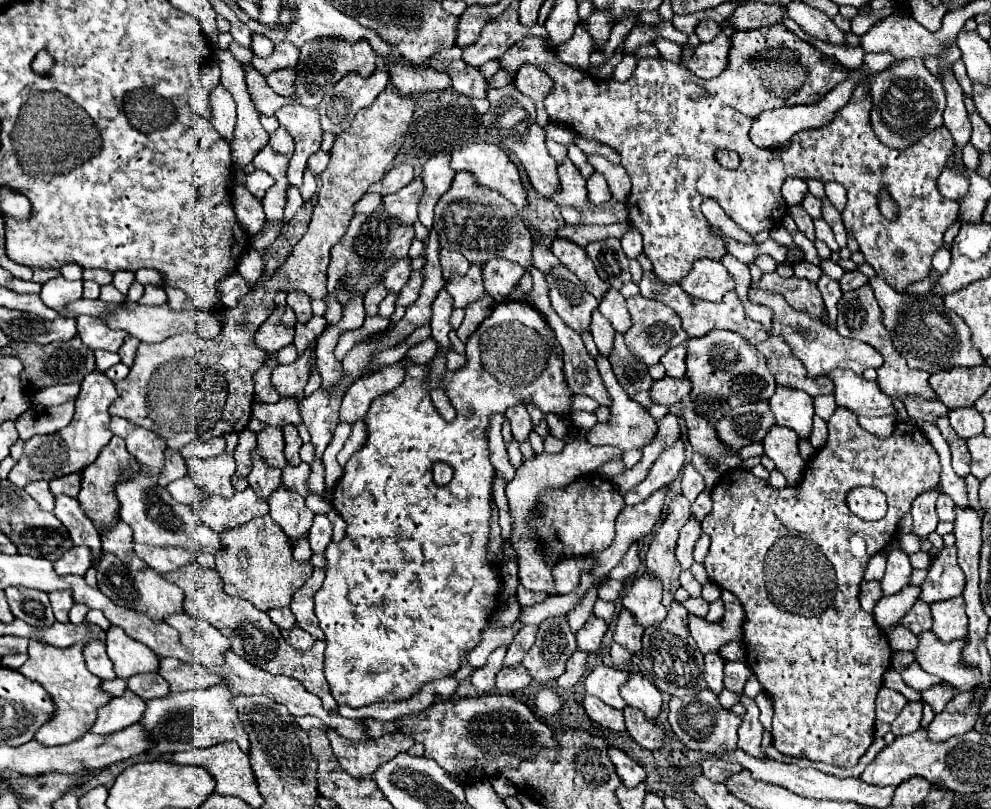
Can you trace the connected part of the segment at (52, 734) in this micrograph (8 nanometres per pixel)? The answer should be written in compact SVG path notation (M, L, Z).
M30 640L28 646L28 660L18 668L26 678L38 682L44 686L44 690L50 692L52 702L56 704L56 716L36 732L36 740L40 744L68 744L88 732L88 726L94 724L96 720L96 710L104 706L112 696L100 690L100 678L94 676L82 658L82 642L74 644L72 648L54 648L50 644Z

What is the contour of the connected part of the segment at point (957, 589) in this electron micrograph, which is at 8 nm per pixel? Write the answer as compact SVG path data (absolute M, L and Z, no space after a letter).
M946 546L938 552L920 588L920 600L926 600L926 604L962 596L964 572L960 572L956 560L956 546Z

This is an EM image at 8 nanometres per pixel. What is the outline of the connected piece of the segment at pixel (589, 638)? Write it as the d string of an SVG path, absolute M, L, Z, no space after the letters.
M590 616L588 622L576 632L576 640L578 640L578 648L584 652L596 652L600 646L602 636L606 634L608 624L606 620L598 618L598 616Z

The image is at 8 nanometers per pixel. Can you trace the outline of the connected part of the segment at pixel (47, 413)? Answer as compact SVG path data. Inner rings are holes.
M76 398L68 400L66 404L52 406L52 408L44 408L40 404L30 406L16 420L20 438L30 440L36 434L54 434L54 432L66 428L74 416L74 402L76 402Z

